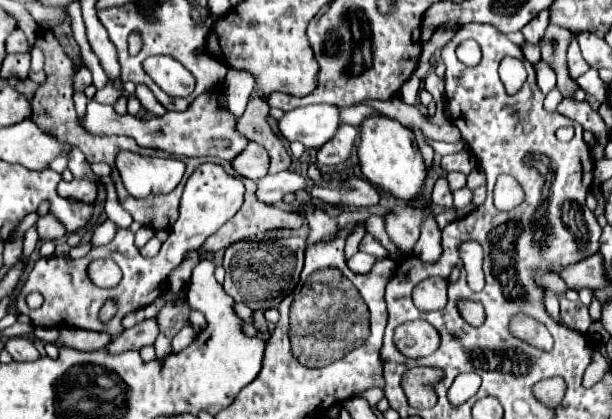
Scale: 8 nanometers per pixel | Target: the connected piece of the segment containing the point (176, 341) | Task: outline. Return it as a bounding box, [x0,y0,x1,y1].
[171,324,195,354]

